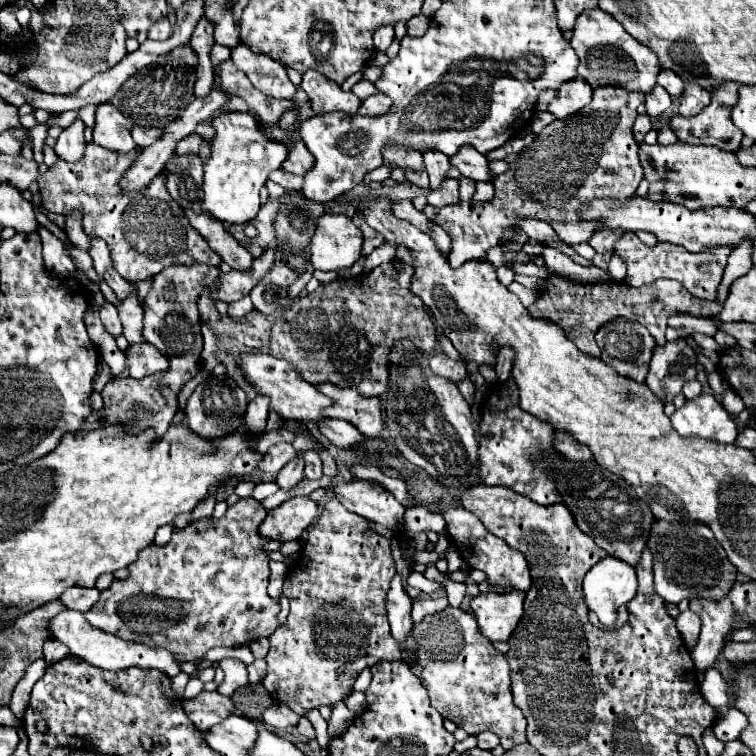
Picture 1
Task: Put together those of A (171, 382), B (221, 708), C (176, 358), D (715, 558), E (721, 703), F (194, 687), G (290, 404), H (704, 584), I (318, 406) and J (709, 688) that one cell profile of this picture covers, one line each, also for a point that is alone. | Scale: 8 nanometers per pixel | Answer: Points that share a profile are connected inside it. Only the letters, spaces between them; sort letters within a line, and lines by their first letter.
A C
B
D H
E J
F
G I

